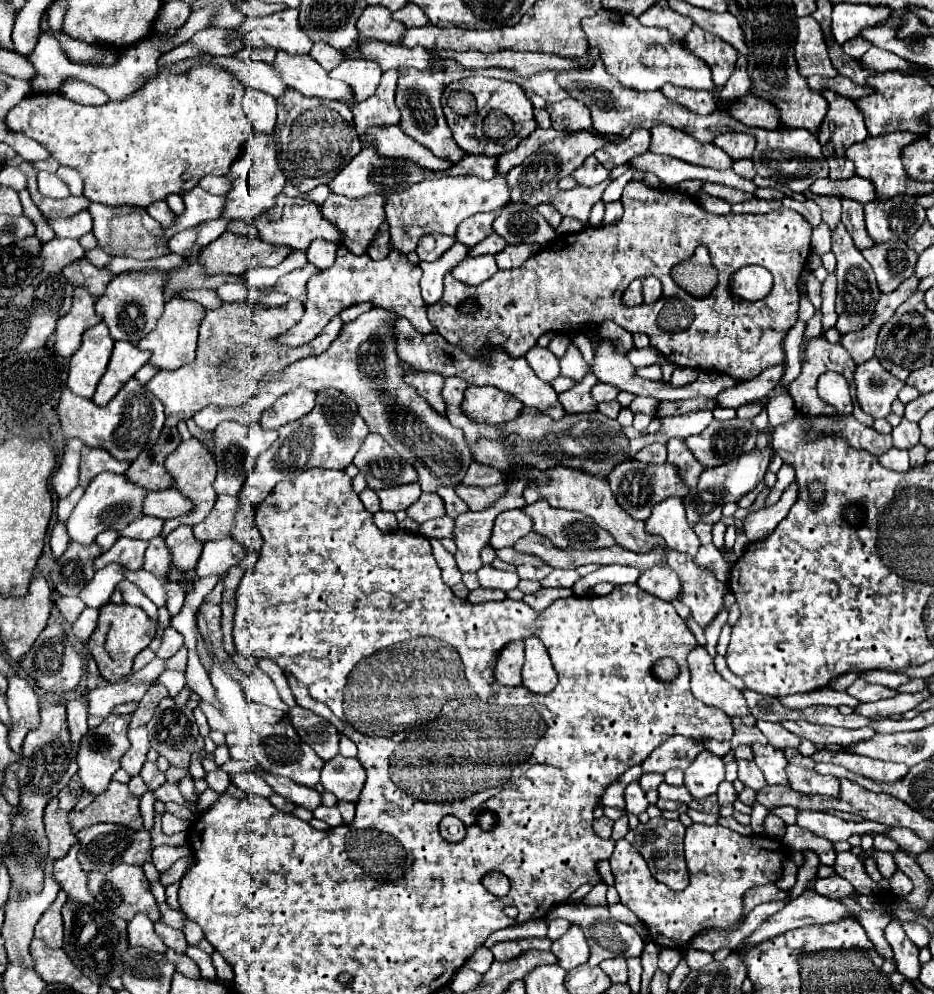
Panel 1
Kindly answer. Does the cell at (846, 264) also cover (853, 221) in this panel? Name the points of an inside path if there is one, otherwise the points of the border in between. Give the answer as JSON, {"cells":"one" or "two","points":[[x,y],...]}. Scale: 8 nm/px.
{"cells":"two","points":[[841,223],[843,223],[847,232],[851,235],[855,246],[862,251]]}

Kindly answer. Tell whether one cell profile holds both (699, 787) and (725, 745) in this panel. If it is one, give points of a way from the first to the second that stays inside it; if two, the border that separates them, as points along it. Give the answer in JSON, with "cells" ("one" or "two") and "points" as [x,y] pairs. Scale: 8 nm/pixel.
{"cells":"two","points":[[704,749],[710,750],[711,752],[714,752],[717,756],[722,757]]}

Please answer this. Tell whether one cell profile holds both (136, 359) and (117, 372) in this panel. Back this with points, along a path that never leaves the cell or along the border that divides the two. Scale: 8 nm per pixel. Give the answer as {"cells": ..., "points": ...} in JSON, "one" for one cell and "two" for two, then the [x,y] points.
{"cells":"one","points":[[126,364]]}

